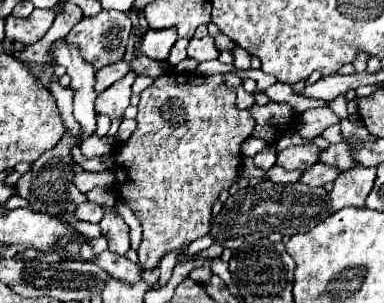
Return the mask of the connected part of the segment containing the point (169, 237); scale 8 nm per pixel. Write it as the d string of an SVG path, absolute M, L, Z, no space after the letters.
M165 73L161 77L157 77L153 81L151 87L147 87L143 93L141 93L141 101L139 101L139 117L137 117L137 129L131 133L131 137L123 143L119 143L119 147L115 149L113 153L113 165L111 165L111 171L115 175L115 183L113 183L113 189L121 195L121 199L131 207L131 211L135 213L135 217L139 219L141 227L143 227L143 241L141 241L141 251L139 251L139 261L141 261L141 267L143 269L153 269L159 259L173 251L173 249L179 249L181 245L185 243L191 243L203 235L209 233L209 223L211 223L211 209L219 197L219 193L223 189L229 189L231 183L239 177L239 165L241 165L241 143L251 135L255 127L255 121L251 117L251 113L247 109L237 109L235 107L235 93L233 93L233 87L227 87L223 83L223 75L211 75L211 77L203 77L203 75L185 75L185 73Z

